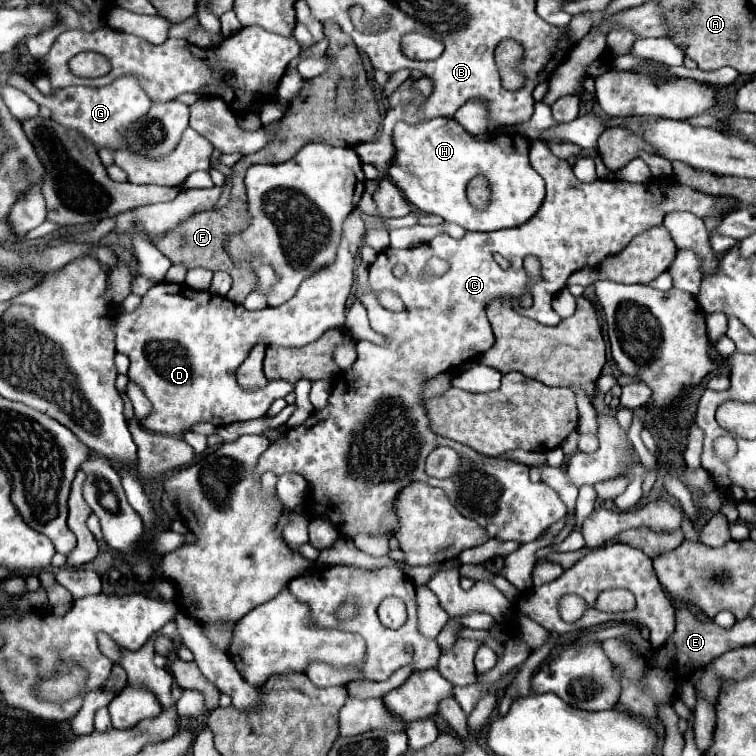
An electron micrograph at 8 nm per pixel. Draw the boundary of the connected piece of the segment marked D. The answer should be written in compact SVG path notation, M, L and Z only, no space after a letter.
M355 208L343 224L343 240L339 244L337 260L331 266L303 280L297 294L285 304L281 304L279 308L263 308L263 310L249 312L245 306L235 304L223 296L217 296L211 292L195 292L187 288L185 284L159 282L145 296L141 296L141 304L133 312L119 314L113 326L117 352L125 354L131 360L129 380L137 384L153 404L151 416L143 420L141 426L151 432L161 432L161 434L181 434L185 428L197 422L213 422L219 428L219 424L233 424L241 420L263 418L269 412L273 400L285 398L293 390L293 384L287 384L285 380L273 380L265 388L243 390L239 388L235 380L237 368L249 356L251 348L261 342L267 346L269 344L305 346L305 344L315 342L327 330L345 326L345 302L353 286L353 254L349 246L351 244L353 248L363 246L363 236L365 236L365 226L363 226L359 208Z

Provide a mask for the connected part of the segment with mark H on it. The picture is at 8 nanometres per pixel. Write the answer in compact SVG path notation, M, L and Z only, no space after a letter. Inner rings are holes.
M438 117L419 122L419 124L397 122L393 128L393 146L395 146L395 154L389 166L389 178L395 182L395 186L421 212L437 214L447 222L459 224L463 230L493 232L493 230L503 230L503 228L515 228L515 226L525 224L531 216L535 216L535 212L543 204L543 198L545 198L543 178L527 162L529 146L527 146L527 138L521 134L499 134L491 138L489 142L479 142L457 120ZM475 176L485 176L489 182L489 190L491 190L487 208L483 210L477 210L467 200L467 184Z

